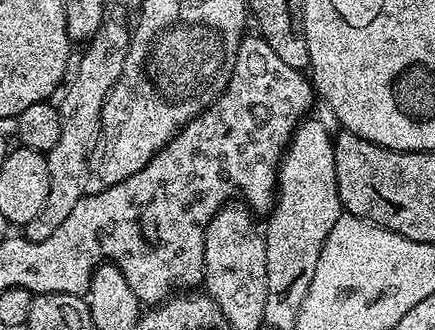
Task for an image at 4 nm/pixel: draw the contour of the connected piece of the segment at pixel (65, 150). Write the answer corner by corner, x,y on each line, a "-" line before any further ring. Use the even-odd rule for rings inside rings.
107,20
103,22
93,36
85,43
86,51
82,59
77,59
72,70
72,77
61,95
62,104
60,111
62,127
60,138
55,146
45,151
48,164
48,200
44,200
44,208
24,228
24,236
33,242
48,240
64,220
72,213
72,208
84,197
84,179
86,177
86,165
90,159
90,150
96,143
102,131
102,109
106,98
110,95
110,89
120,80
120,72
124,72
124,60
128,56
130,36
132,33
129,25
125,26
122,20
-
120,21
120,22
118,22
-
74,74
74,79
73,78

